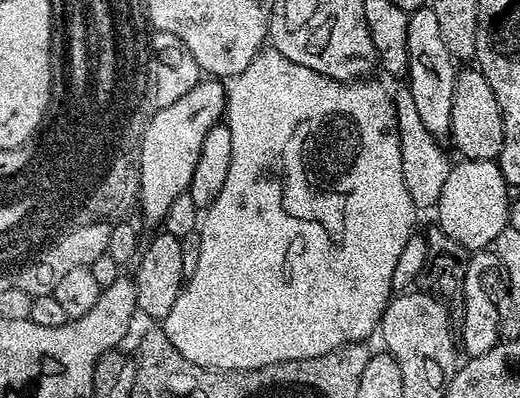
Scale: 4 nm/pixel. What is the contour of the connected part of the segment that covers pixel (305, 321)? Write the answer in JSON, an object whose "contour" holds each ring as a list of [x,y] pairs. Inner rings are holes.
{"contour":[[[268,47],[260,52],[258,56],[255,56],[253,62],[249,62],[249,66],[245,66],[245,70],[241,70],[241,74],[230,77],[226,89],[225,123],[229,134],[233,138],[233,162],[229,162],[229,175],[225,177],[225,186],[221,186],[221,194],[217,194],[215,201],[202,213],[201,227],[197,232],[199,237],[197,270],[193,270],[193,274],[186,277],[182,294],[177,298],[177,302],[173,302],[173,310],[169,310],[169,314],[161,322],[161,331],[169,338],[169,342],[173,342],[173,346],[177,346],[177,350],[182,356],[189,358],[189,362],[193,362],[202,368],[213,368],[225,372],[264,368],[270,364],[280,364],[286,360],[313,358],[321,354],[329,354],[329,350],[337,350],[337,346],[342,344],[357,344],[366,341],[368,339],[367,335],[374,328],[376,331],[380,327],[383,312],[387,309],[387,305],[393,296],[391,287],[393,286],[393,270],[397,267],[397,258],[401,258],[401,250],[405,250],[405,242],[409,242],[409,238],[416,231],[415,215],[417,215],[417,209],[413,198],[409,198],[409,190],[405,190],[405,178],[401,174],[401,142],[399,141],[397,114],[395,113],[395,102],[392,93],[390,91],[387,93],[381,85],[374,84],[371,78],[355,78],[348,82],[334,80],[325,74],[317,74],[317,70],[309,70],[309,66],[297,66],[293,62],[289,62],[289,58],[285,58],[285,54],[281,54],[273,47]]]}

